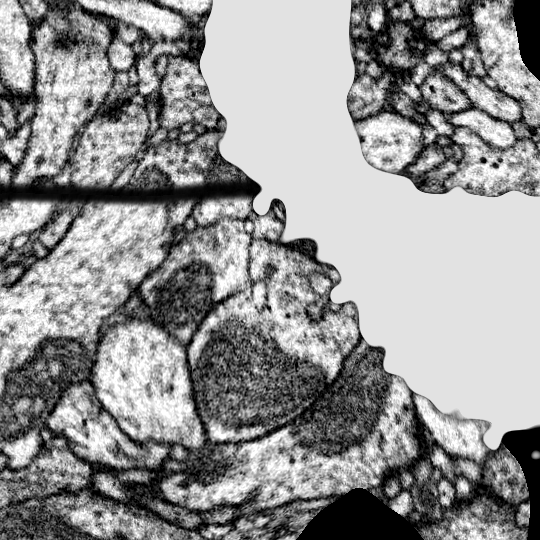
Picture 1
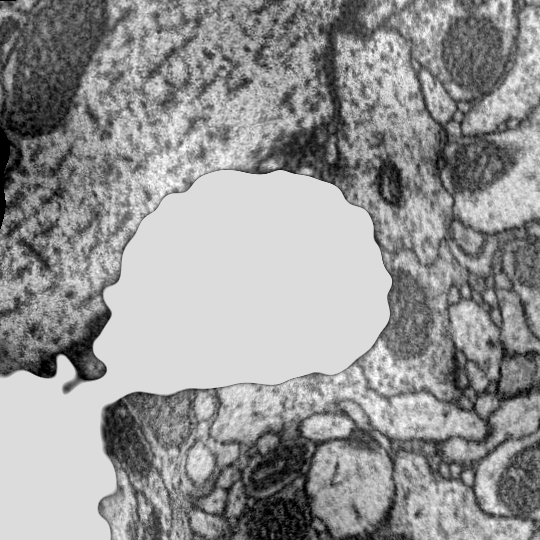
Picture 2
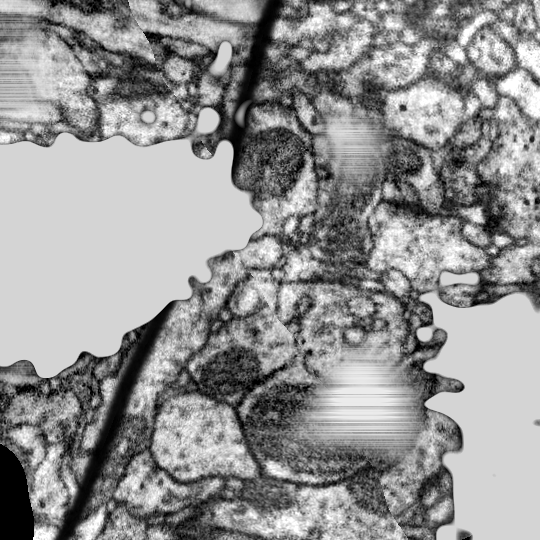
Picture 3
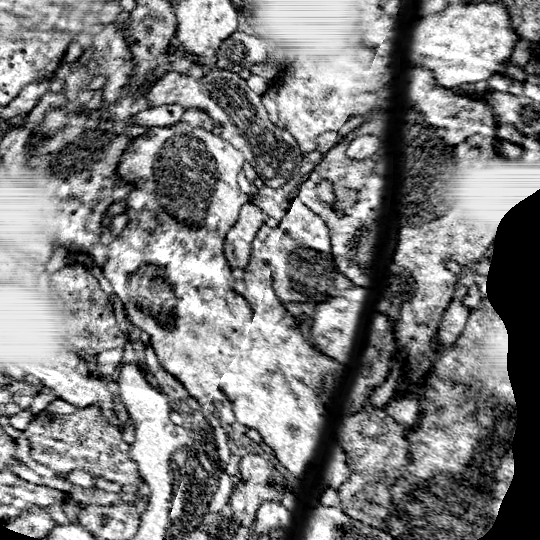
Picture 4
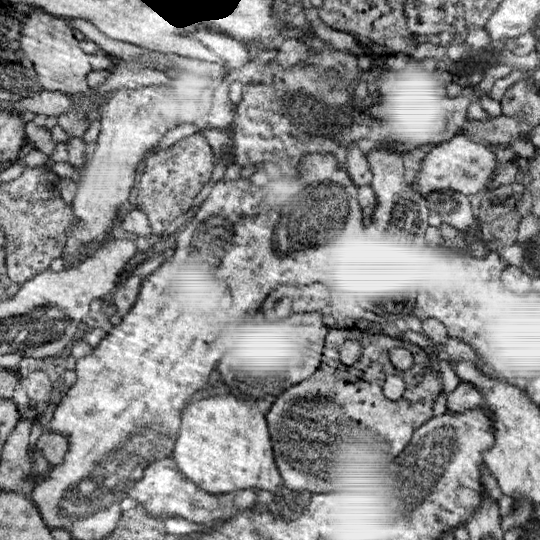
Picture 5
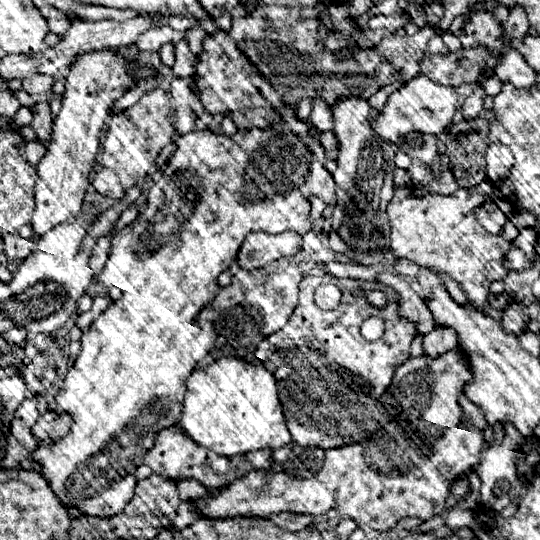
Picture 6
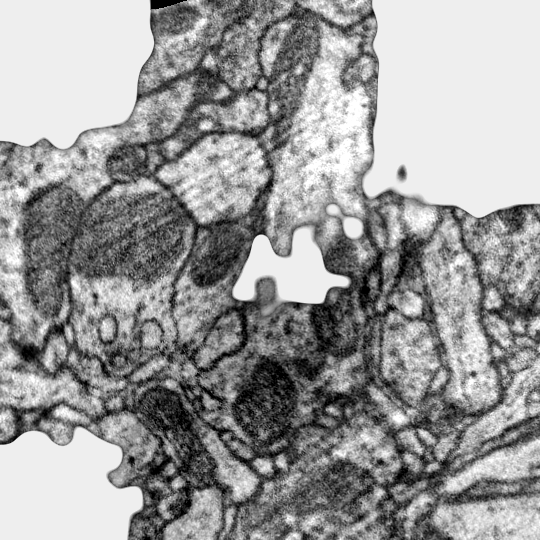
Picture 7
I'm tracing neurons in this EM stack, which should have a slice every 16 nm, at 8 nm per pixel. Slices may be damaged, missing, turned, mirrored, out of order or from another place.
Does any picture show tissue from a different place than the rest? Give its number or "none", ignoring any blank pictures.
2

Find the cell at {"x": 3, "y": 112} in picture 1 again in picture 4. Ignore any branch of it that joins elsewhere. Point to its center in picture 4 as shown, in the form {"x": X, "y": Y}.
{"x": 20, "y": 388}

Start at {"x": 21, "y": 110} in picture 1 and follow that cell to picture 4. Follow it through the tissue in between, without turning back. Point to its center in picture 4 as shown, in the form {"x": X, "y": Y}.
{"x": 16, "y": 372}

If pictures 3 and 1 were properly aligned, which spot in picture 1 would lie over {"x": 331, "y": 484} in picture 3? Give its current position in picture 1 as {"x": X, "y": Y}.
{"x": 272, "y": 431}

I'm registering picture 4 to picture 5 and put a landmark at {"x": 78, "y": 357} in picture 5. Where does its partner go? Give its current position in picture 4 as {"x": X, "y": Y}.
{"x": 233, "y": 417}

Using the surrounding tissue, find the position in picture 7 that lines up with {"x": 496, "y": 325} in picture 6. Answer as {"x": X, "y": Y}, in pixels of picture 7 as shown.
{"x": 17, "y": 407}

